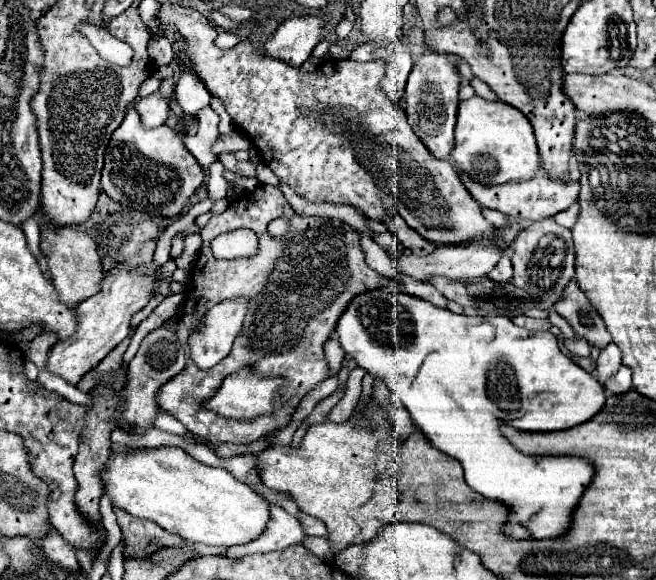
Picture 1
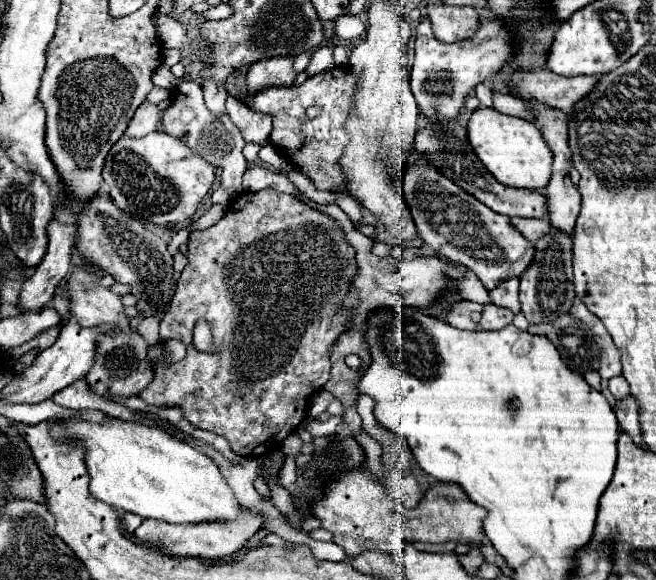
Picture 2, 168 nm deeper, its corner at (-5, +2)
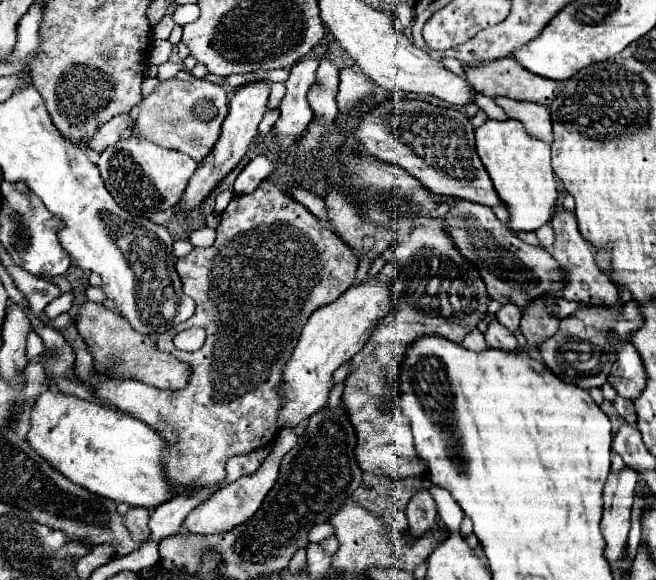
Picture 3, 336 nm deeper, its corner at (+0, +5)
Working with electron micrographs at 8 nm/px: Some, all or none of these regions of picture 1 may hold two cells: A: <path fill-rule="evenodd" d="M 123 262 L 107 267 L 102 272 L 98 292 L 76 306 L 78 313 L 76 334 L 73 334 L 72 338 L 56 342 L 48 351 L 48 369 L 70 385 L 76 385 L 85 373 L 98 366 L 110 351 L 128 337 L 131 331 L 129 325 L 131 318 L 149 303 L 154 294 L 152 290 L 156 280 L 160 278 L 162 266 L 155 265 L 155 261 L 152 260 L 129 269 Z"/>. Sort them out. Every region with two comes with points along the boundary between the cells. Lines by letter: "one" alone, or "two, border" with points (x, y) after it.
A: one

